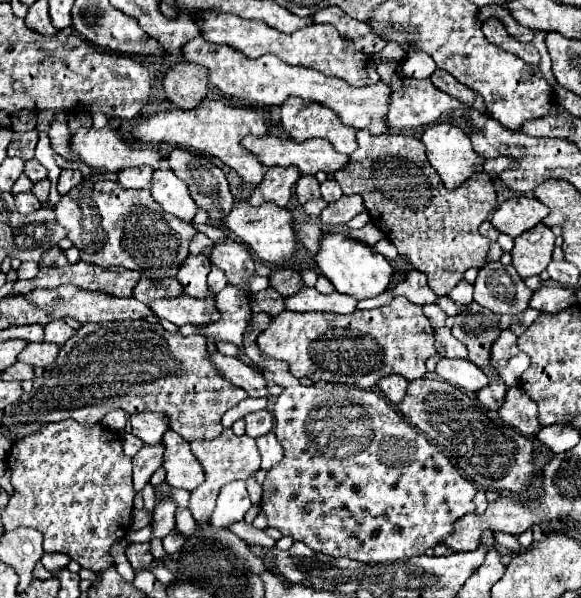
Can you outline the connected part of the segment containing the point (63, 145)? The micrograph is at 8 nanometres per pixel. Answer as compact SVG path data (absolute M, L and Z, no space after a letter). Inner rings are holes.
M57 112L57 120L49 126L47 136L51 140L51 148L57 154L61 154L65 160L79 162L79 156L69 148L69 126L67 126L67 114L65 112Z

